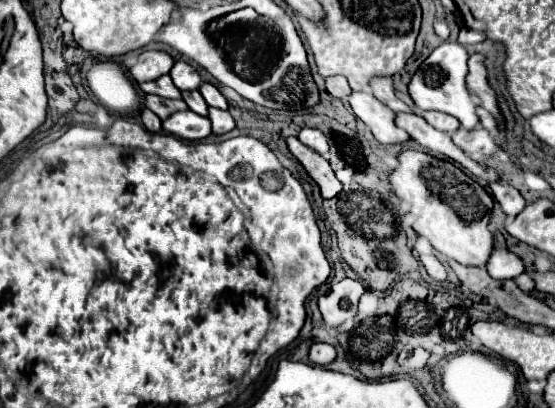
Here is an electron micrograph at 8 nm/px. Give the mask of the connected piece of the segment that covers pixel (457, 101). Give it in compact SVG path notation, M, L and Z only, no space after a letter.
M461 27L459 37L455 42L443 42L429 58L427 62L417 70L417 74L413 76L411 84L409 84L409 94L415 100L415 104L421 110L439 110L445 114L455 116L463 128L473 130L479 126L479 116L477 116L477 108L479 108L479 100L469 92L467 88L467 74L469 74L469 52L467 46L469 44L477 44L487 40L485 34L467 28Z

